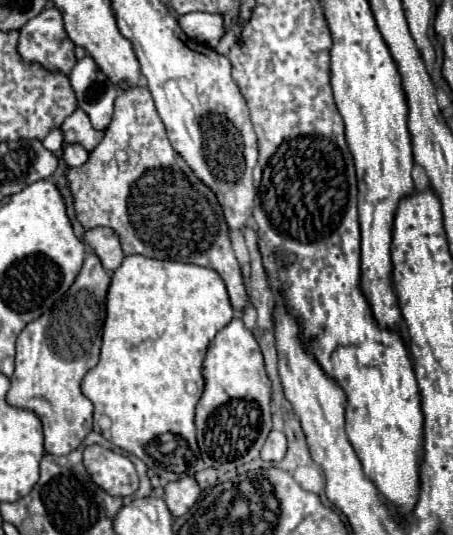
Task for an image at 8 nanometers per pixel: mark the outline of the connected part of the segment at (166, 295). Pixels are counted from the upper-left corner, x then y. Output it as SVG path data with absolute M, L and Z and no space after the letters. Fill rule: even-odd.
M125 256L123 264L113 272L113 280L107 292L107 320L103 326L103 346L101 346L101 358L99 364L95 368L91 368L83 382L81 382L81 390L83 394L93 402L95 406L95 418L93 418L93 429L99 432L108 441L113 442L115 446L119 446L121 450L135 454L137 458L141 458L147 468L151 468L159 478L171 482L171 480L179 480L183 474L189 474L195 466L195 462L199 460L199 448L197 448L197 440L195 440L195 406L203 394L205 388L205 380L203 380L203 360L205 360L205 352L209 342L215 338L215 334L227 326L233 318L233 308L229 304L229 296L225 290L225 284L221 280L221 276L211 270L211 268L203 268L197 264L183 264L183 262L171 262L171 260L153 260L153 258L145 258L145 256Z

